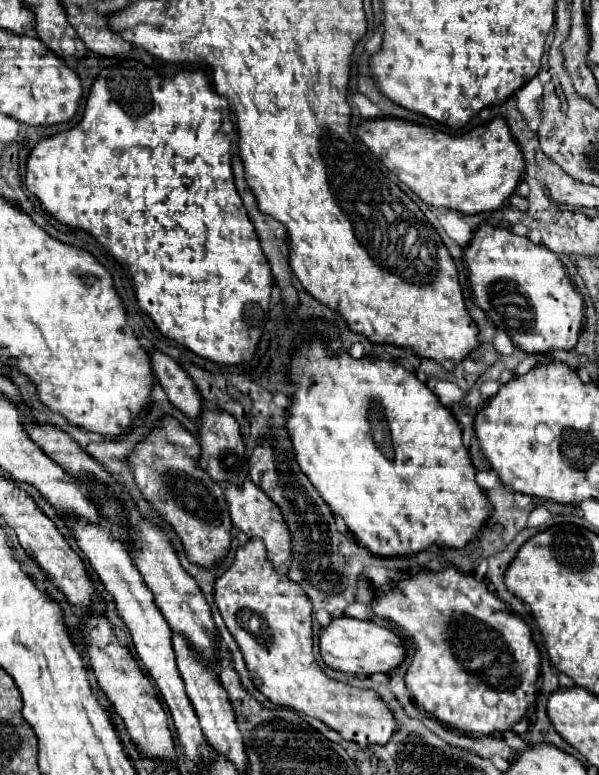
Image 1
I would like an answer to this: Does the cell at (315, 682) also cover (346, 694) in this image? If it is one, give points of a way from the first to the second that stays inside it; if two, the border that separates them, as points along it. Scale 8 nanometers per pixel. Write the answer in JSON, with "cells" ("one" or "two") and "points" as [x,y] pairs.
{"cells":"one","points":[[331,688]]}

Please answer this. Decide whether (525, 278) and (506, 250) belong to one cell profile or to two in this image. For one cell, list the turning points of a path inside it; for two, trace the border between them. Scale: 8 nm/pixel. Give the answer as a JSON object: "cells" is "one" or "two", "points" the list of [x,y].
{"cells":"one","points":[[527,265]]}

